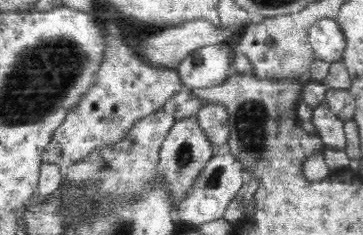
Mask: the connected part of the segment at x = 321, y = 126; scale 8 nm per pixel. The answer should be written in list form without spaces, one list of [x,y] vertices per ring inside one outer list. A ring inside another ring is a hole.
[[[320,104],[313,109],[311,123],[318,130],[318,137],[326,147],[345,150],[347,139],[344,121],[337,118],[326,104]]]

